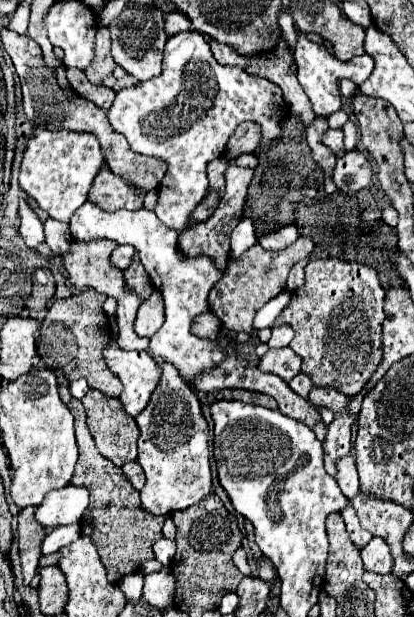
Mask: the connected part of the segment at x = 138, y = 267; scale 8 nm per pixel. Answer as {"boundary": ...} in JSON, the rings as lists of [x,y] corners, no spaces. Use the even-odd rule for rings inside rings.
{"boundary":[[[135,253],[135,261],[123,273],[127,277],[127,285],[131,285],[131,289],[135,289],[135,293],[139,293],[141,301],[145,301],[147,293],[153,289],[153,285],[149,281],[149,277],[147,277],[147,273],[145,273],[139,257],[137,257],[137,253]]]}

